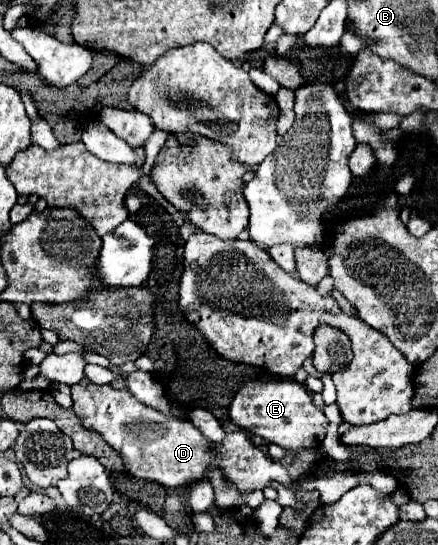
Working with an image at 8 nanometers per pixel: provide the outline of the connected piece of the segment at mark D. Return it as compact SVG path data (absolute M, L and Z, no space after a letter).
M87 378L71 386L71 394L73 394L73 410L81 418L83 426L89 430L97 430L105 438L105 442L121 454L127 472L131 476L153 480L169 488L179 488L205 480L211 468L221 468L225 480L235 484L235 488L241 494L253 490L265 490L277 482L289 490L303 490L303 492L317 490L319 500L323 504L337 502L347 490L355 488L357 484L371 484L373 488L387 494L397 490L399 486L397 478L389 472L337 472L331 476L325 474L295 482L285 466L281 466L279 462L271 460L265 452L261 452L251 442L251 438L241 430L225 434L225 438L219 444L211 442L193 426L191 420L157 412L141 404L129 390L115 390L109 384L97 386L91 384Z

